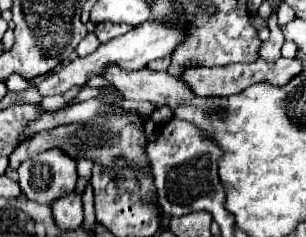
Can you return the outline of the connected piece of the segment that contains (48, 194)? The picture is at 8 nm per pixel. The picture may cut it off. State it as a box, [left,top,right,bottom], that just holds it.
[18,149,76,205]

